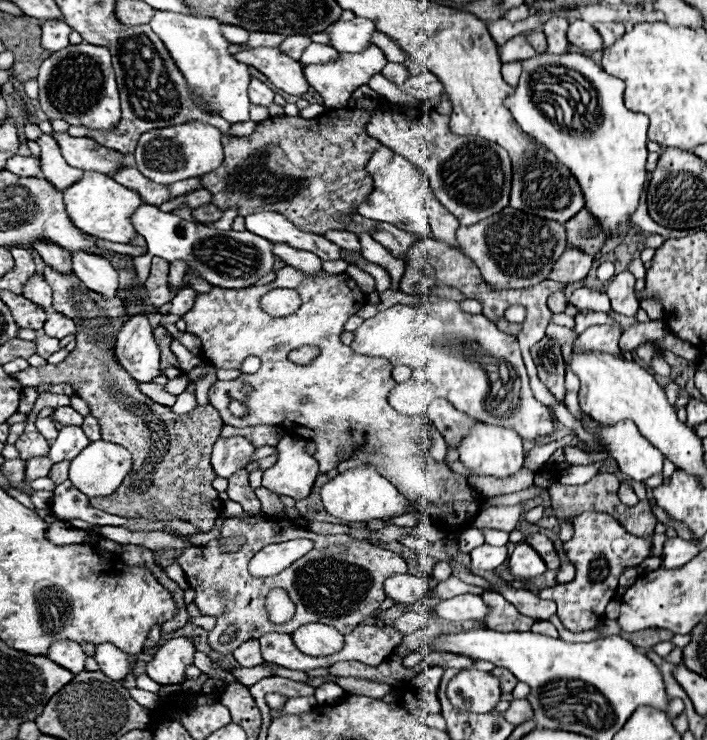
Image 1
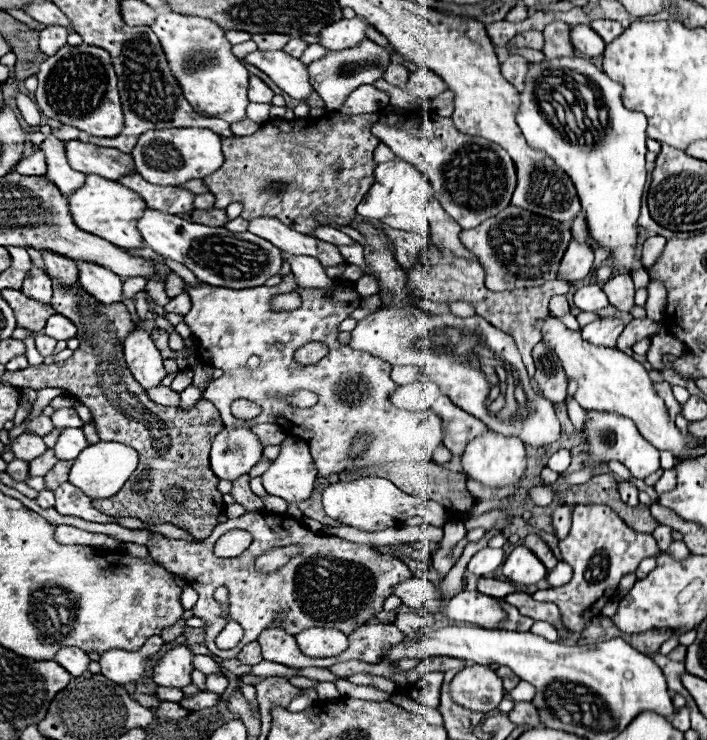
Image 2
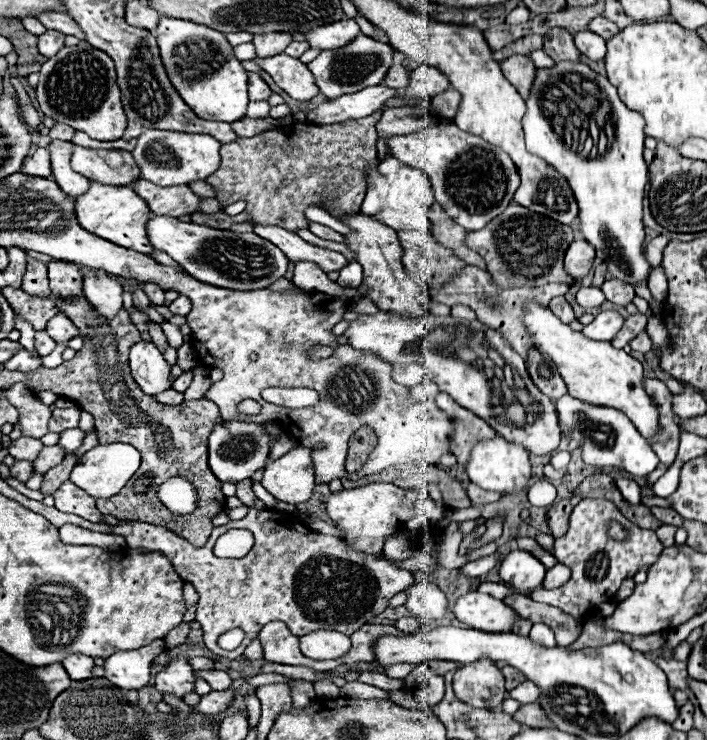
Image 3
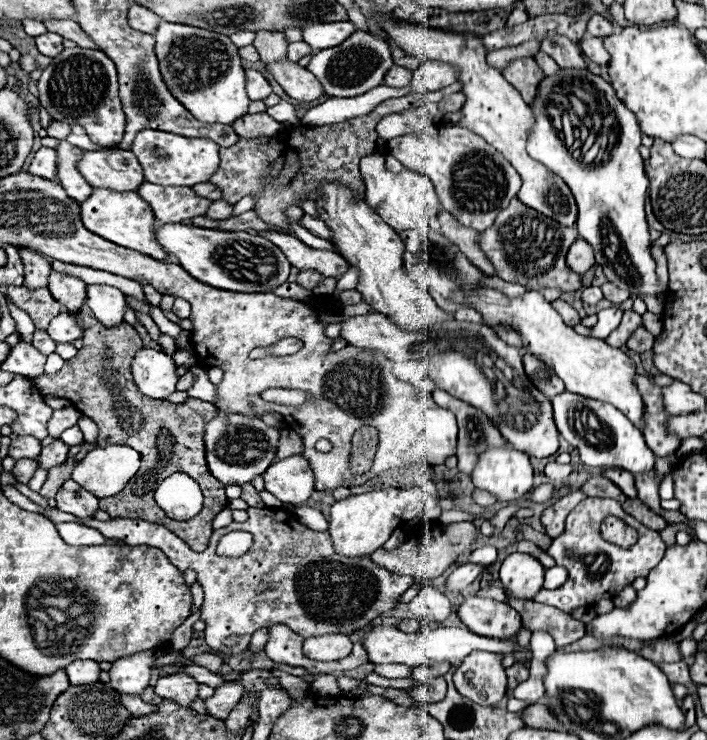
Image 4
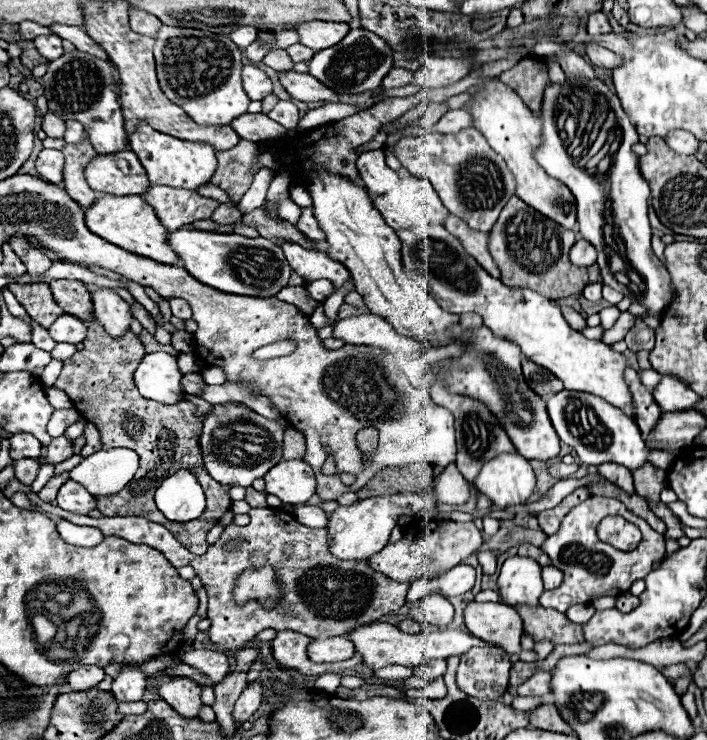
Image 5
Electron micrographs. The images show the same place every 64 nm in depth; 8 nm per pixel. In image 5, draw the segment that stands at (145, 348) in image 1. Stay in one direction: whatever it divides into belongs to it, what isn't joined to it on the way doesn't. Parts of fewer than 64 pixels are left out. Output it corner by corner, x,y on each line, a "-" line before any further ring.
166,352
146,354
134,372
134,382
140,394
160,404
180,402
180,380
182,374
178,370
176,356
170,356

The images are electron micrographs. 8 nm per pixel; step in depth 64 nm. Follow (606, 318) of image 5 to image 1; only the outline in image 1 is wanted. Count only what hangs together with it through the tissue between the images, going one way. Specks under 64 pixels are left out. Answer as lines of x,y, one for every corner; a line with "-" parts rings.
590,326
576,338
574,352
604,352
612,356
622,356
622,350
618,346
620,334
622,334
622,328

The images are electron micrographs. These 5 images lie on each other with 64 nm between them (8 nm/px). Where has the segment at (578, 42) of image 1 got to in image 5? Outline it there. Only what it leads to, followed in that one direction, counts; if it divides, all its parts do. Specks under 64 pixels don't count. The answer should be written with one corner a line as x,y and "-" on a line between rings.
586,44
586,54
590,58
592,64
600,66
600,68
616,68
618,66
618,56
614,56
614,52
598,46
598,44

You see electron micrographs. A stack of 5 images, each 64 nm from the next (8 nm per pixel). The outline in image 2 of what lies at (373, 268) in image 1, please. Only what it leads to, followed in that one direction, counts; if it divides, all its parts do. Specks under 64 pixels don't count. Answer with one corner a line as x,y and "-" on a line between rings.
354,244
354,246
346,246
346,248
340,248
342,256
344,256
344,262
346,264
356,264
362,268
362,272
370,272
370,266
368,262
364,260
364,248
360,244

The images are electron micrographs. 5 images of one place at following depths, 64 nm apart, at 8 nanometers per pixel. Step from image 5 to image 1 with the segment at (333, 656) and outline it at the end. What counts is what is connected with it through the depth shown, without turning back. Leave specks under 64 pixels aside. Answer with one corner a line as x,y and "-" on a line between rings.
320,622
300,626
296,632
292,632
292,640
298,650
308,656
330,656
342,650
344,644
344,636
336,628

